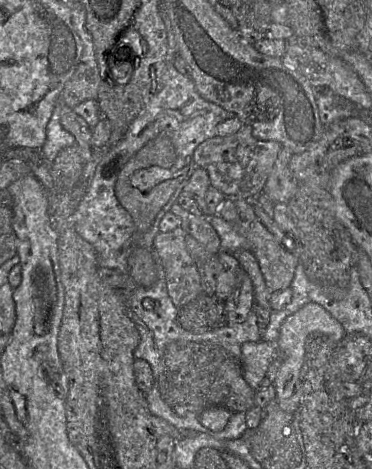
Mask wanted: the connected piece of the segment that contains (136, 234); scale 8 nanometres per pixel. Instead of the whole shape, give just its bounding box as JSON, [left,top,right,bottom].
[72,17,261,442]

